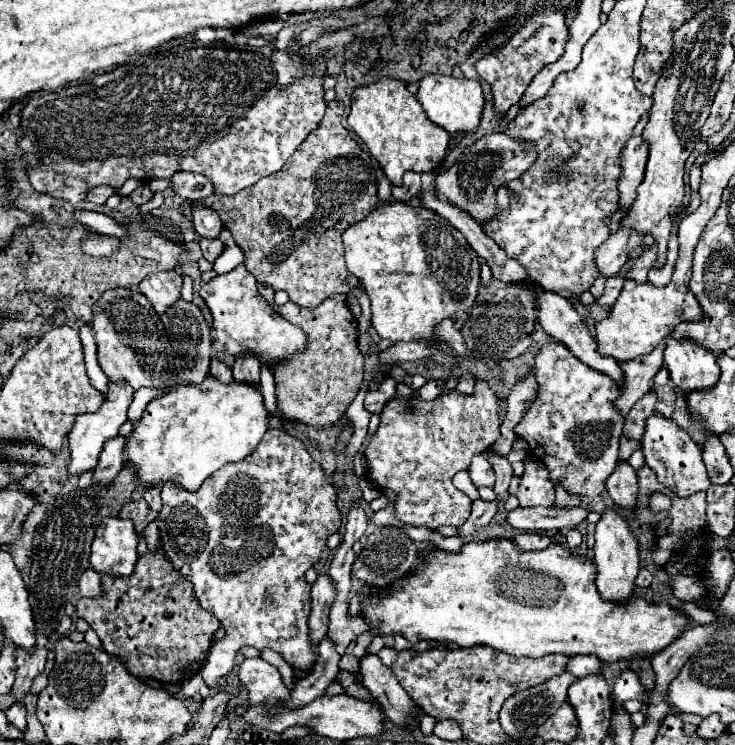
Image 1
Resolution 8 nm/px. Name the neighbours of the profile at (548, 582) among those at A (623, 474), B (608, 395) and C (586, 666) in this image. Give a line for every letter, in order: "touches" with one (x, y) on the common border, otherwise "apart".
A: apart
B: apart
C: touches (588, 655)

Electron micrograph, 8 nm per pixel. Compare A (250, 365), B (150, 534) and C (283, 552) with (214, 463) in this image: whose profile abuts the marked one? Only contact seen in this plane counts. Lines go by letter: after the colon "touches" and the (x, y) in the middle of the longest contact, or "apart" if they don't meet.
A: touches (245, 381)
B: apart
C: touches (217, 469)

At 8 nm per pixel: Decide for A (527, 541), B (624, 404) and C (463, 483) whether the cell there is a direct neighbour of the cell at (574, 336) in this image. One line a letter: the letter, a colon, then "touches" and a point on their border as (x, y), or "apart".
A: apart
B: touches (621, 373)
C: apart

